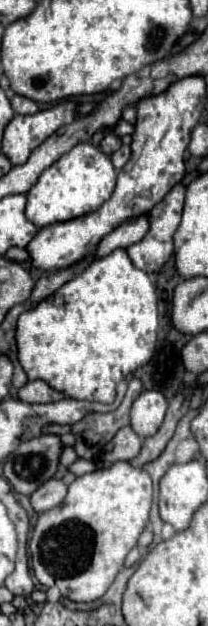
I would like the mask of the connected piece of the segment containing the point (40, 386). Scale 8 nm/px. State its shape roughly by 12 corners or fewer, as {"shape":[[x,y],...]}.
{"shape":[[28,381],[18,389],[24,403],[52,403],[64,399],[44,381]]}

